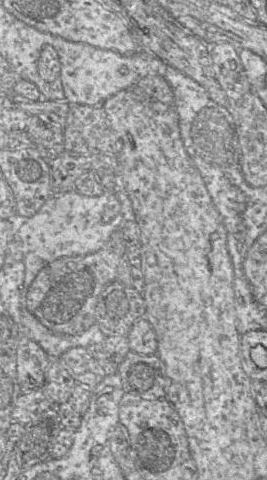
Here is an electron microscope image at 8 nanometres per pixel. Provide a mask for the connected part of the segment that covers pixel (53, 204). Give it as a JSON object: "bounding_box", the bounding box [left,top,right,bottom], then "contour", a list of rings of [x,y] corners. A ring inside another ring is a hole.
{"bounding_box":[16,191,125,289],"contour":[[[76,191],[52,195],[35,215],[27,218],[16,233],[25,252],[24,287],[27,289],[47,264],[61,257],[88,255],[102,249],[116,230],[123,229],[125,220],[123,203],[117,192],[105,191],[99,196],[86,196]],[[110,197],[120,201],[120,212],[104,223],[102,212]]]}

